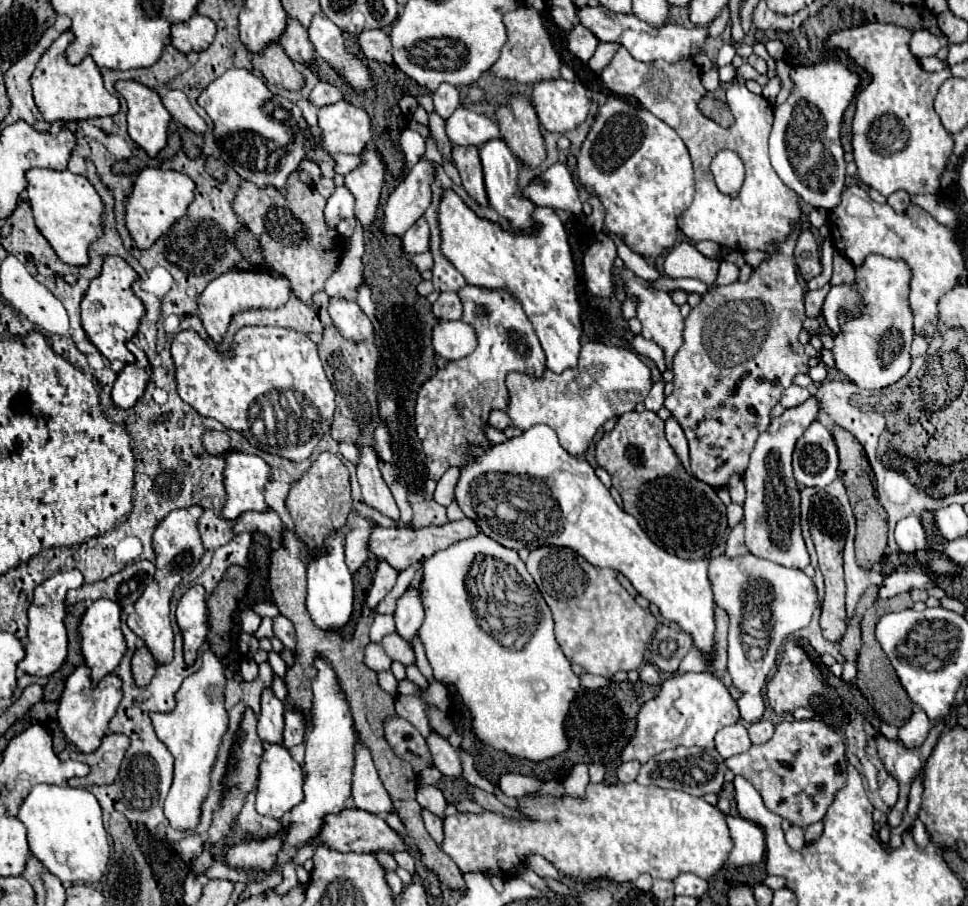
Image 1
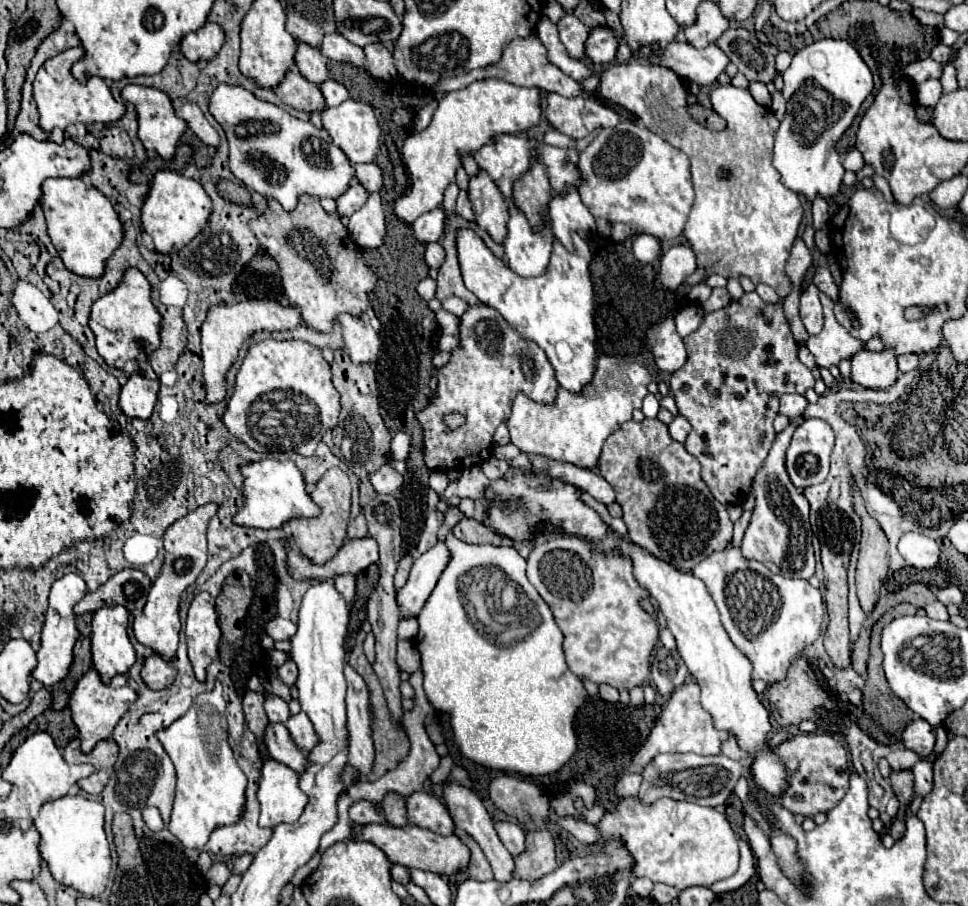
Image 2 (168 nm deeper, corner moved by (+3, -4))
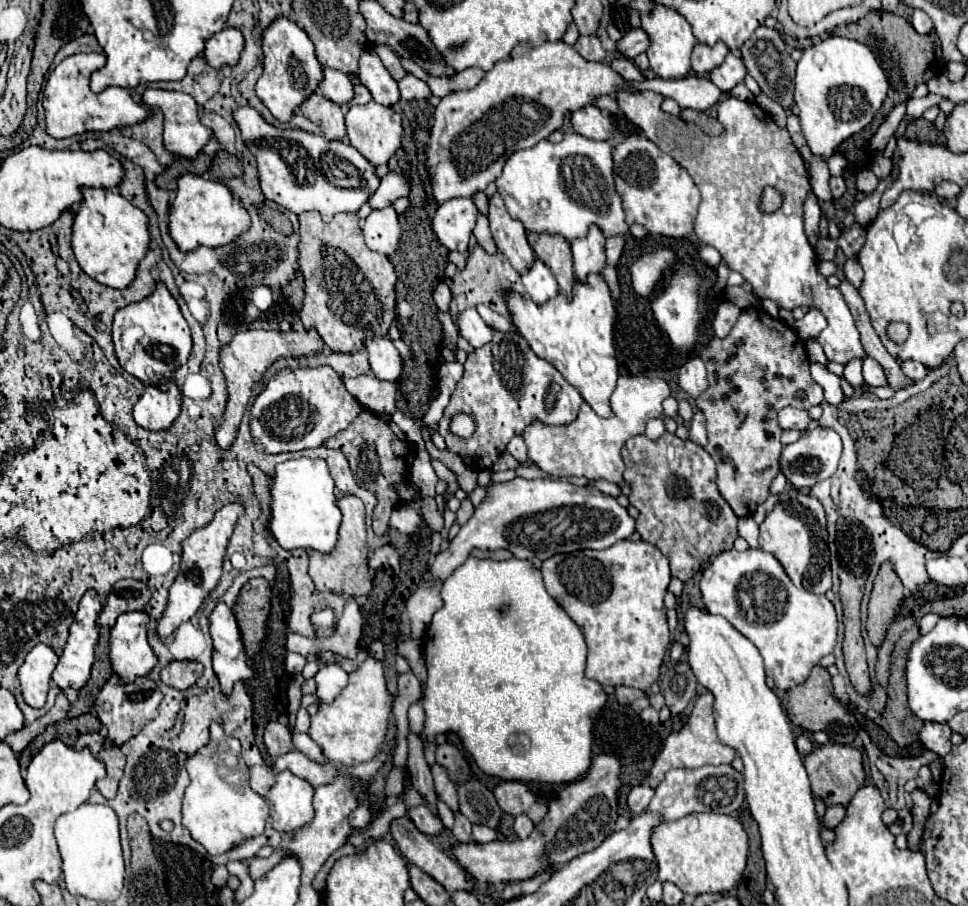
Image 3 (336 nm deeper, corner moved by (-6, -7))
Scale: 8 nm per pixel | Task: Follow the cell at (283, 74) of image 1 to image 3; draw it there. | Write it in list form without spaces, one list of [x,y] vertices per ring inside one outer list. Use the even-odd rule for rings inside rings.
[[[311,94],[303,104],[301,112],[305,118],[309,118],[313,124],[317,124],[323,132],[323,138],[327,140],[343,140],[345,138],[345,112],[339,104],[319,96]]]

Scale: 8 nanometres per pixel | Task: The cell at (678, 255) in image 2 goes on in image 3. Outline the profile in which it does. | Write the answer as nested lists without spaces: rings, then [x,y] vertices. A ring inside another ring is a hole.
[[[701,246],[699,248],[699,260],[703,262],[703,264],[707,264],[707,266],[719,266],[719,262],[721,262],[721,254],[713,248],[713,246]]]

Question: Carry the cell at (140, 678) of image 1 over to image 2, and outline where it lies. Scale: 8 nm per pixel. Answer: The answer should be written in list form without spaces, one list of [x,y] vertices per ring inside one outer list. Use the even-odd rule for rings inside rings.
[[[150,655],[146,661],[144,661],[144,667],[140,671],[140,677],[144,679],[144,683],[150,687],[150,689],[164,689],[168,687],[174,677],[176,677],[176,671],[172,669],[172,665],[162,659],[160,655]]]

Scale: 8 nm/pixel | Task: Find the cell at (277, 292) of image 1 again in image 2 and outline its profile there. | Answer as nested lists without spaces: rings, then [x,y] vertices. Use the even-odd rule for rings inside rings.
[[[244,299],[238,303],[214,303],[208,309],[206,321],[202,323],[202,359],[204,359],[204,379],[206,379],[206,387],[208,387],[208,395],[206,401],[208,403],[216,403],[224,399],[224,373],[230,369],[230,365],[236,361],[238,351],[242,347],[242,343],[254,333],[254,331],[284,331],[284,329],[292,329],[296,325],[302,323],[300,311],[298,307],[284,307],[280,305],[276,299]]]

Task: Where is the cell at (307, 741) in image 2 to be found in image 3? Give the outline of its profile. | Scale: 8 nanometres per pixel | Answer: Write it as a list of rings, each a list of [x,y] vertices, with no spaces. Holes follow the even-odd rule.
[[[367,658],[355,672],[349,674],[349,684],[331,702],[331,706],[319,706],[319,712],[311,718],[309,736],[323,748],[329,762],[337,766],[355,766],[371,760],[387,734],[393,710],[393,696],[387,690],[383,664],[375,658]]]

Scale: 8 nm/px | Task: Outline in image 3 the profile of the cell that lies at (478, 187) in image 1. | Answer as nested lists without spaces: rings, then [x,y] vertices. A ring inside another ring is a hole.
[[[495,194],[489,200],[489,222],[497,248],[505,254],[505,258],[515,266],[519,274],[527,274],[535,254],[527,242],[527,234],[521,222],[513,220],[503,204],[503,198]]]

